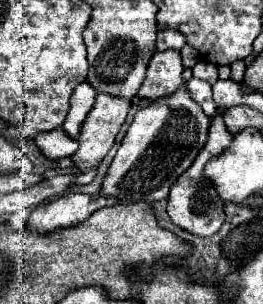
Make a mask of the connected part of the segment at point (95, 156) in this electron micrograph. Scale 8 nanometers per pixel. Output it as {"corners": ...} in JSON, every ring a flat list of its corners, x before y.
{"corners":[[110,94,96,96,96,104,82,126,80,150,72,156,78,170,88,172,104,160,128,116,128,110,130,102,124,98,114,98]]}

